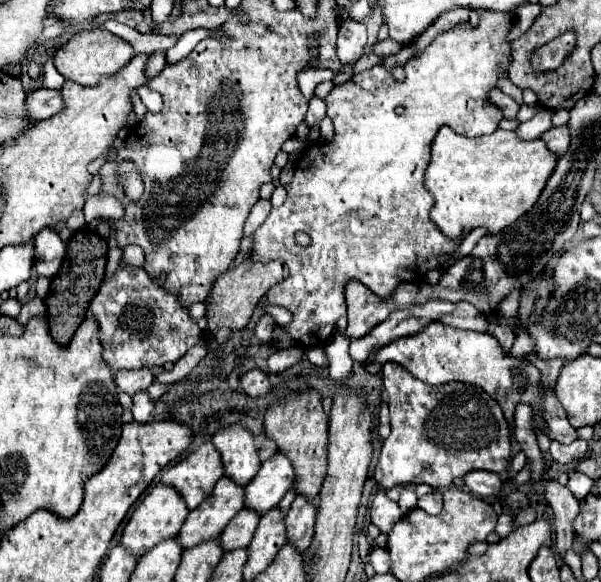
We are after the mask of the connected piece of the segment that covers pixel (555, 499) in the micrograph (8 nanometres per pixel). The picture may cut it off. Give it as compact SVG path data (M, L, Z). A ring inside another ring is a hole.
M544 480L544 496L554 512L554 532L556 532L556 552L564 558L564 552L574 542L574 518L578 516L580 502L570 494L568 486L556 480Z

